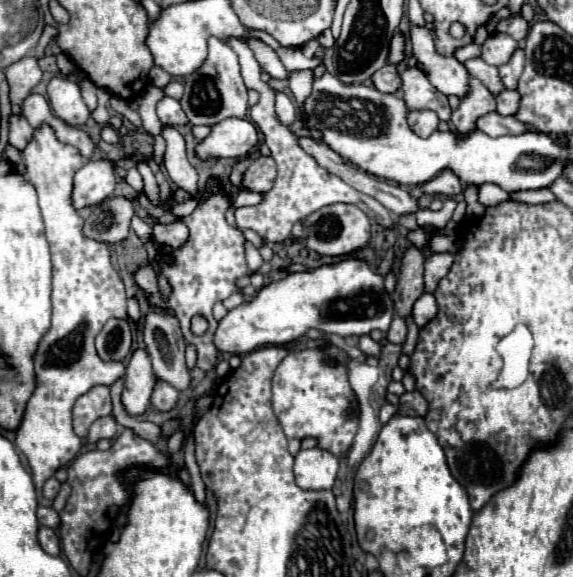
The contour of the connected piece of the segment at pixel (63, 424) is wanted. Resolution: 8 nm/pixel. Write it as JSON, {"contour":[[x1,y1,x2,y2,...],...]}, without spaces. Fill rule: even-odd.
{"contour":[[40,125,32,137,32,141,22,151,24,165,26,165,26,179,34,185,38,193,38,205,42,211,44,227,46,227,46,239,50,243,52,253,52,327,42,337,38,353,34,357,36,367,36,391,28,401,24,419,16,431,16,445,26,455,30,467,34,485,40,489,48,477,56,473,56,469,68,465,80,451,82,439,72,429,72,407,80,395,90,391,96,385,112,385,124,375,124,365,114,361,102,361,96,355,94,339,102,331,102,325,110,317,128,317,126,313,126,291,124,283,112,265,110,249,102,241,94,241,84,237,82,225,84,219,78,215,78,211,72,205,72,185,74,185,74,173,86,163,82,153,74,149,72,145,60,143,48,125]]}

